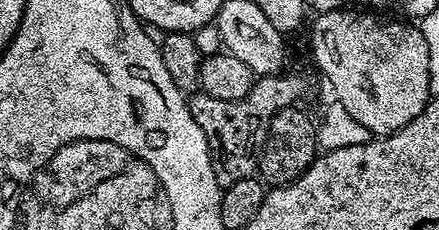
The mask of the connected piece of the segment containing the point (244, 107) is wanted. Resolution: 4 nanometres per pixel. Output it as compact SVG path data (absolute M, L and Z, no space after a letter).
M268 74L260 77L253 84L253 88L241 100L213 100L213 96L202 92L195 92L187 98L187 107L197 120L197 128L205 132L205 140L209 144L211 163L213 164L213 176L217 176L217 184L220 188L226 188L229 184L237 184L237 180L245 180L252 177L259 168L259 154L263 151L263 145L269 132L269 124L278 110L286 110L294 107L295 102L307 90L307 82L299 74Z

